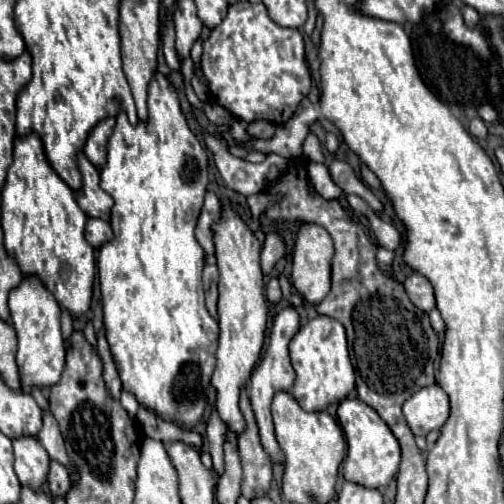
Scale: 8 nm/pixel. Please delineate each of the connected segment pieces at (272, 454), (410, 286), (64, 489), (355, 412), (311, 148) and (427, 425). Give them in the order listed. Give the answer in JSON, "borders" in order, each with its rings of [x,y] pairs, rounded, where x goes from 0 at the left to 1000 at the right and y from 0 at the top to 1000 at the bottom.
{"borders":[[[[569,609],[562,613],[546,637],[542,637],[542,653],[538,653],[538,665],[534,665],[534,688],[522,704],[522,712],[514,716],[514,724],[506,728],[502,744],[498,744],[498,768],[490,772],[494,776],[494,796],[498,796],[498,812],[506,819],[506,835],[510,835],[510,847],[514,847],[514,871],[518,871],[518,883],[522,891],[530,895],[538,919],[565,919],[565,907],[558,899],[558,887],[550,883],[550,871],[546,871],[546,855],[542,855],[542,831],[538,831],[538,796],[546,788],[546,780],[554,776],[577,776],[581,768],[581,756],[585,756],[585,736],[577,728],[577,716],[573,716],[573,677],[581,673],[581,665],[593,657],[593,625],[581,609]]],[[[815,542],[804,554],[804,577],[812,581],[812,593],[819,597],[819,605],[827,605],[835,617],[851,621],[863,609],[859,569],[855,569],[855,562],[839,546]]],[[[101,915],[101,931],[97,931],[97,946],[93,946],[93,970],[105,986],[129,986],[129,978],[137,978],[137,970],[141,970],[137,938],[113,915]]],[[[685,792],[669,812],[669,831],[688,871],[688,907],[681,915],[681,946],[732,970],[768,966],[792,931],[792,879],[768,839],[744,812],[716,792]]],[[[613,264],[609,276],[601,280],[601,308],[625,323],[641,323],[645,312],[641,312],[641,300],[637,300],[637,284],[629,276],[625,264]]],[[[863,760],[831,772],[800,804],[800,823],[819,863],[847,863],[859,851],[875,851],[891,827],[891,788]]]]}

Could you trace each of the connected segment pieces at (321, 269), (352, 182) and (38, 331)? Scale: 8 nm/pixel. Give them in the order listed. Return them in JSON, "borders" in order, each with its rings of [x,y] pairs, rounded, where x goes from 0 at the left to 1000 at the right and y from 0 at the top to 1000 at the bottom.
{"borders":[[[[597,446],[585,478],[585,494],[581,494],[577,558],[581,558],[581,569],[601,585],[601,593],[625,609],[649,589],[657,573],[657,510],[661,510],[657,466],[633,446]]],[[[661,315],[653,323],[653,343],[657,343],[657,355],[669,371],[681,375],[681,383],[688,387],[712,387],[740,419],[756,419],[760,407],[756,399],[736,383],[736,375],[704,347],[704,339],[696,335],[696,327],[688,327],[685,319],[673,319],[673,315]]],[[[46,550],[42,565],[18,585],[22,637],[34,661],[34,728],[42,748],[42,776],[62,780],[65,772],[101,768],[121,752],[129,728],[129,685],[121,669],[121,617],[109,589],[89,573],[89,565],[69,550]]]]}

